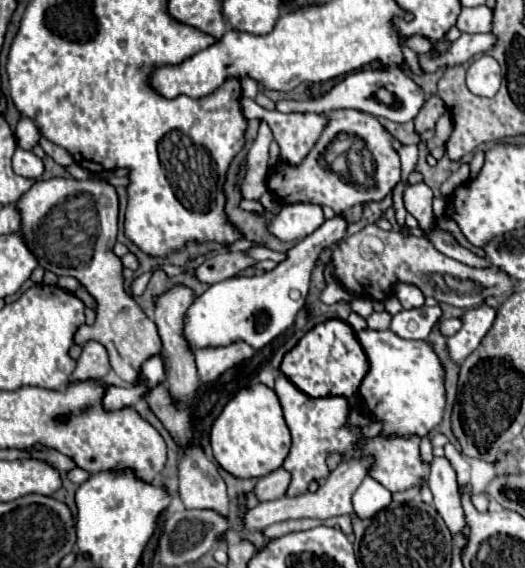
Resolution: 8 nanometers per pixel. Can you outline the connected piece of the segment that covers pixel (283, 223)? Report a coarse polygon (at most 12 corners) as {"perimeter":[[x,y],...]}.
{"perimeter":[[284,204],[270,220],[280,240],[302,240],[324,222],[322,206]]}

